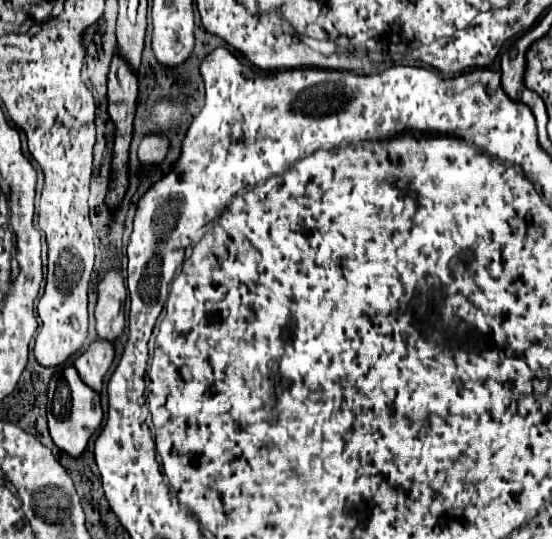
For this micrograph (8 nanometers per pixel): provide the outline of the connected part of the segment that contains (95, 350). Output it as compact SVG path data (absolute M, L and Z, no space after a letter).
M95 340L83 354L75 358L75 368L81 380L95 392L101 392L103 378L113 362L113 346L105 340Z

